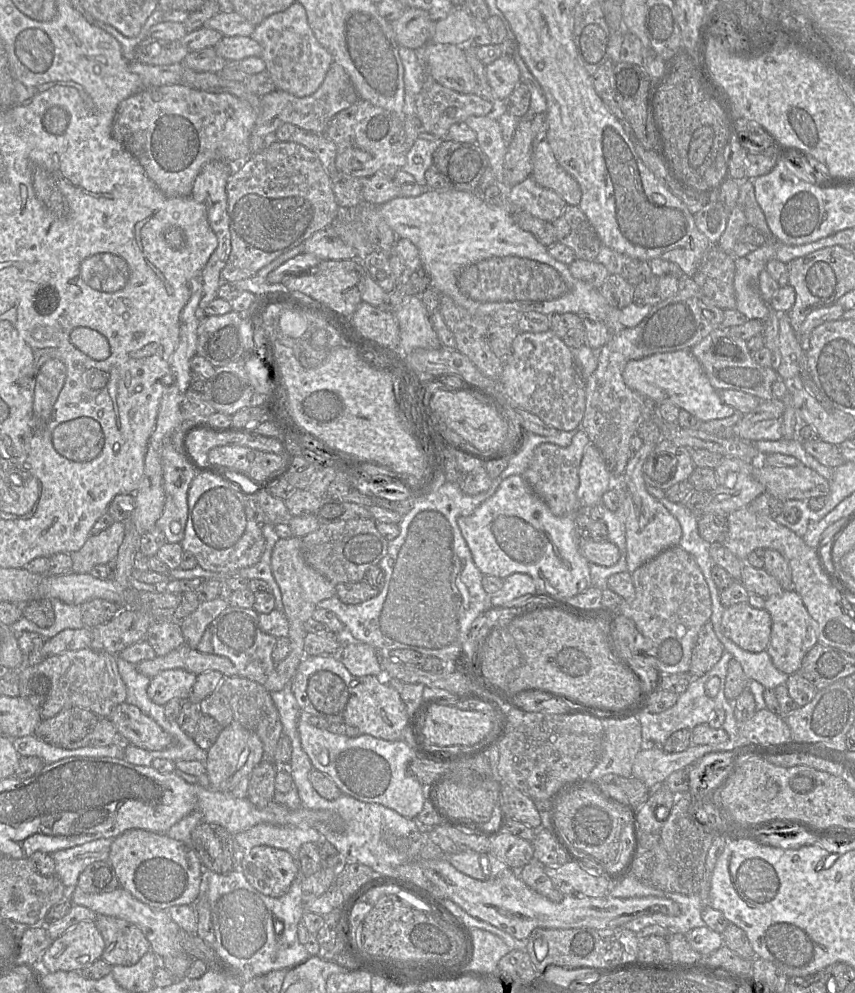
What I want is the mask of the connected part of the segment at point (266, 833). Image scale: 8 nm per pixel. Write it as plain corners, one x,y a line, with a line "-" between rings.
259,824
234,836
237,847
250,851
257,846
269,846
285,850
299,861
299,850
305,843
319,843
322,834
314,828

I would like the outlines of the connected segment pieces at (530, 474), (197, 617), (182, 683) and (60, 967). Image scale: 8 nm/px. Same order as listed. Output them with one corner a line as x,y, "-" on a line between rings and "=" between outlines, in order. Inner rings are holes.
579,429
567,447
560,447
552,443
543,443
534,449
529,465
523,473
533,491
547,504
556,516
577,514
580,501
577,497
579,486
578,471
585,447
590,443
587,434
=
220,597
201,602
192,614
180,621
185,644
196,649
206,628
228,606
229,602
=
183,669
162,671
150,679
148,697
159,706
174,698
189,700
196,679
197,675
=
81,921
53,940
42,954
38,968
43,972
81,971
101,959
105,948
104,940
94,921

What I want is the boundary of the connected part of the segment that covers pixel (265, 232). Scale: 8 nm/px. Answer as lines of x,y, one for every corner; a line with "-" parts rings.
270,139
263,150
233,168
226,184
231,251
221,271
223,282
237,282
254,276
280,255
303,243
315,232
330,226
338,216
331,177
316,153
295,142

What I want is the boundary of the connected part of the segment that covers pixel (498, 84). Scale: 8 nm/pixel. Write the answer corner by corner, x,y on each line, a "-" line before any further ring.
499,57
485,66
485,73
497,102
503,101
521,83
520,70
514,58

